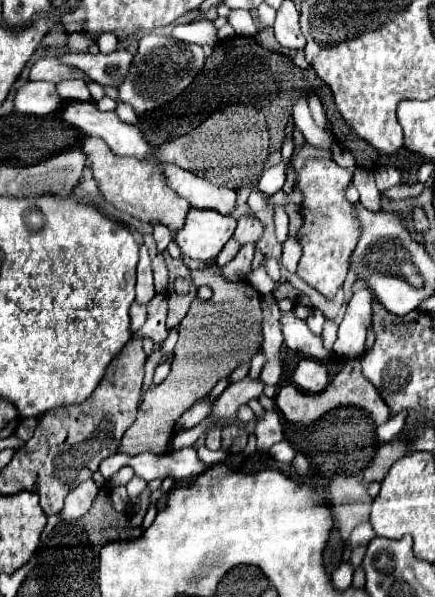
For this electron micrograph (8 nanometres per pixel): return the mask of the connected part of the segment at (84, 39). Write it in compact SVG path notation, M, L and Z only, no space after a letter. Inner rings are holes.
M70 33L68 35L68 43L66 43L66 51L88 51L90 45L98 43L98 37L90 37L86 33Z

